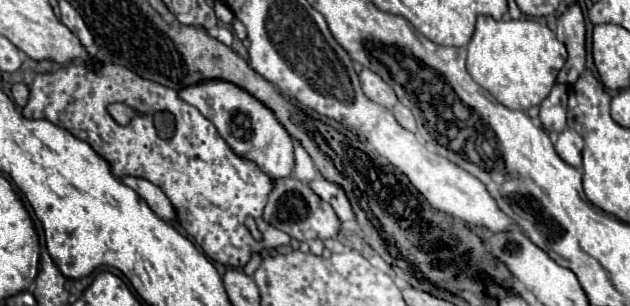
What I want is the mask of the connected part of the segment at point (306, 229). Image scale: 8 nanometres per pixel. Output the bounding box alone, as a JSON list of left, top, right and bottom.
[263,176,341,242]

